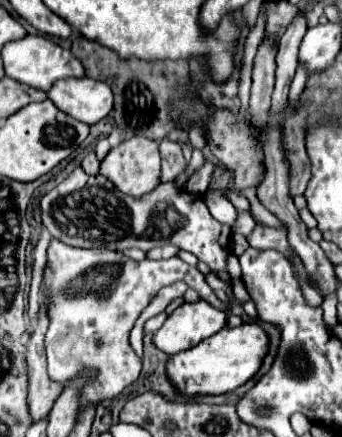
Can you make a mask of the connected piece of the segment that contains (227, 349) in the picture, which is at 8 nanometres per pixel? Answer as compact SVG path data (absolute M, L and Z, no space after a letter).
M254 321L244 323L240 327L226 327L220 333L204 339L200 345L184 353L172 355L168 361L168 377L178 391L188 395L230 393L258 373L268 353L268 345L270 345L268 333Z

